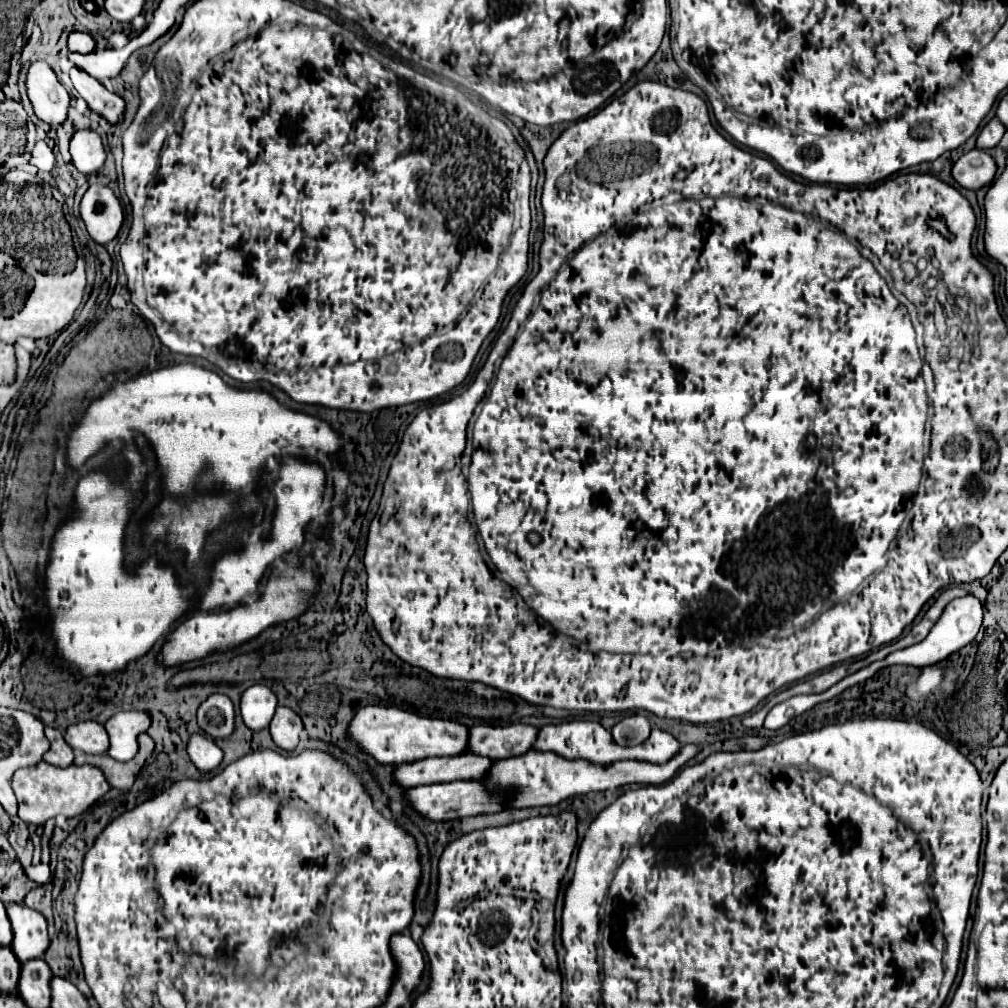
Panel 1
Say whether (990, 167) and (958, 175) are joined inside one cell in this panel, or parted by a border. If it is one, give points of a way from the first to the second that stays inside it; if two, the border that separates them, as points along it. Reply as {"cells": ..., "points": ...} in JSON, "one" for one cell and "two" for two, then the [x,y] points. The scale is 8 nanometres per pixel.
{"cells":"one","points":[[973,172]]}

